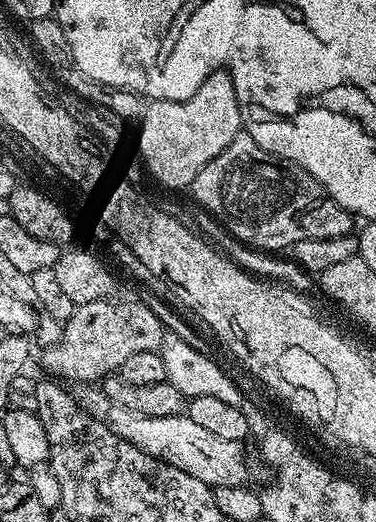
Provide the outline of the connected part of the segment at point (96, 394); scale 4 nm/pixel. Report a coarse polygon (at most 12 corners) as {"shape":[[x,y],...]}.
{"shape":[[77,384],[83,409],[209,487],[249,480],[245,442],[186,415],[147,417]]}

